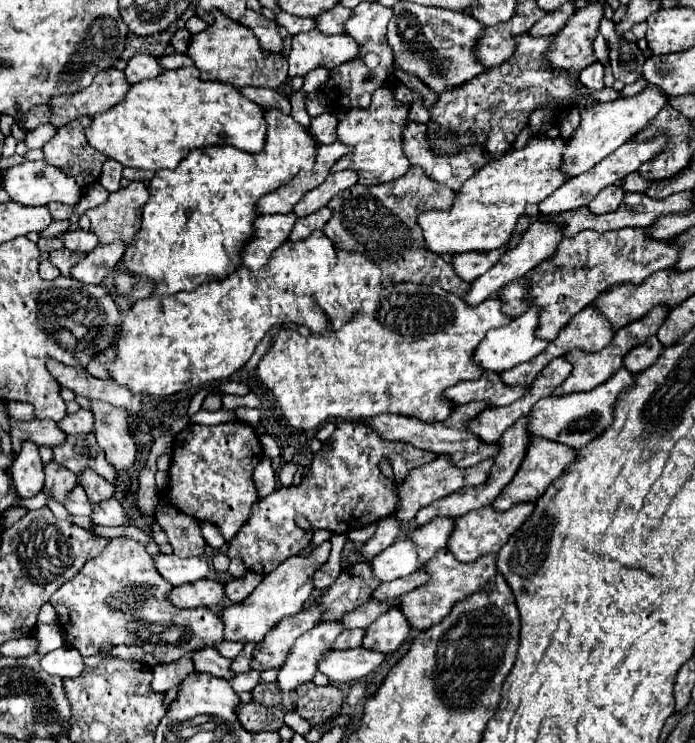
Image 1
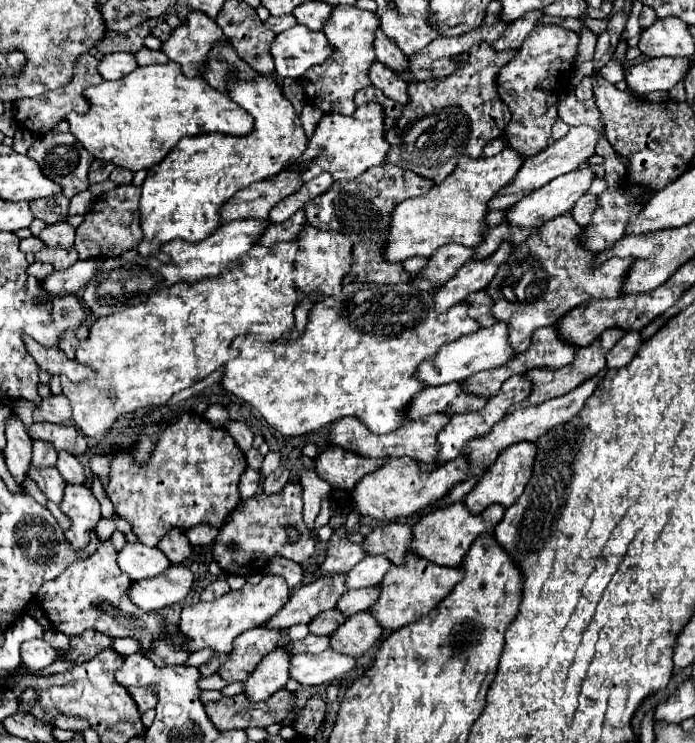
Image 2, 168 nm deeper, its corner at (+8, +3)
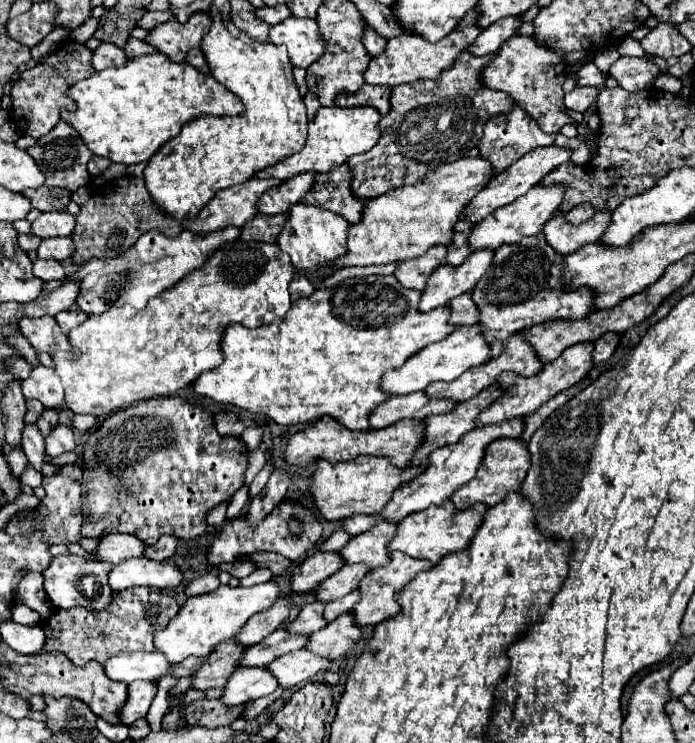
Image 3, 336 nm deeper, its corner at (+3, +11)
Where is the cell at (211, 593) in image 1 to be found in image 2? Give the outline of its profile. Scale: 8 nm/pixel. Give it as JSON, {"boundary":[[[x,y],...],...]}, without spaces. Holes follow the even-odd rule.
{"boundary":[[[173,565],[161,577],[133,581],[127,597],[143,611],[155,611],[179,603],[193,587],[193,573],[183,565]]]}

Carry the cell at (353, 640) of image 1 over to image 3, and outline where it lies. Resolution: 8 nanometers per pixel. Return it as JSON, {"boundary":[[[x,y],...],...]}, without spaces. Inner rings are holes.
{"boundary":[[[284,627],[276,629],[270,637],[266,637],[266,641],[260,641],[258,645],[252,645],[244,657],[240,667],[250,667],[250,665],[270,665],[270,661],[292,653],[296,649],[304,649],[308,643],[308,635],[296,635],[286,631]]]}

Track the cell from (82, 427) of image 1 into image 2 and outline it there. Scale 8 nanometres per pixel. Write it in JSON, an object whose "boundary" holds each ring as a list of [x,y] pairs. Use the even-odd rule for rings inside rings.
{"boundary":[[[49,395],[43,397],[41,403],[35,405],[33,409],[33,419],[35,421],[49,421],[49,423],[69,423],[71,419],[71,405],[65,395]]]}

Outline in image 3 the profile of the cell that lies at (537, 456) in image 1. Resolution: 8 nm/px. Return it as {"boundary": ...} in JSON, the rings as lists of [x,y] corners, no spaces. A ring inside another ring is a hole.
{"boundary":[[[522,439],[492,441],[486,447],[484,467],[478,471],[478,477],[474,477],[474,481],[470,481],[462,489],[458,489],[458,493],[454,493],[454,497],[452,497],[452,501],[458,509],[468,509],[474,503],[496,505],[506,497],[506,493],[518,491],[518,485],[522,485],[528,469],[530,469],[530,451],[528,451],[526,441],[522,441]]]}

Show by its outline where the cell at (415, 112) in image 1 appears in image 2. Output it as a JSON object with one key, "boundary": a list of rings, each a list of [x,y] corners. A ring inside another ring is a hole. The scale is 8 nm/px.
{"boundary":[[[373,61],[373,65],[369,67],[369,77],[371,77],[373,85],[379,87],[387,97],[391,97],[403,105],[409,101],[407,83],[403,79],[399,79],[397,73],[393,73],[393,69],[389,69],[387,65]]]}

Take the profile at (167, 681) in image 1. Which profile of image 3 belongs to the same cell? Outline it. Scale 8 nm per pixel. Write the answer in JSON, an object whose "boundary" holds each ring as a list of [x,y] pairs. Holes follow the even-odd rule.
{"boundary":[[[134,681],[128,685],[128,701],[120,713],[124,725],[132,725],[136,719],[146,717],[152,699],[156,697],[156,683],[154,681]]]}

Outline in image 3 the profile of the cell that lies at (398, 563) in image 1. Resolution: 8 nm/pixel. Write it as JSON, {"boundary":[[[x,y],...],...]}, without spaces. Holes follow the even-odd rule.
{"boundary":[[[366,563],[344,565],[338,573],[334,573],[334,577],[328,577],[326,581],[322,581],[322,585],[316,587],[318,599],[322,603],[328,603],[336,597],[342,597],[342,595],[354,591],[360,585],[360,581],[366,577],[366,573],[370,573],[370,565],[366,565]]]}

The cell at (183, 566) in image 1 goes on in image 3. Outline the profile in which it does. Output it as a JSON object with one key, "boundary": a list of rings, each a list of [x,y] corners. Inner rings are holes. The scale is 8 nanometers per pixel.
{"boundary":[[[114,533],[110,537],[104,537],[100,547],[94,553],[98,555],[100,561],[104,559],[114,565],[120,565],[126,559],[144,557],[144,549],[146,549],[146,545],[138,537],[134,537],[130,533]]]}

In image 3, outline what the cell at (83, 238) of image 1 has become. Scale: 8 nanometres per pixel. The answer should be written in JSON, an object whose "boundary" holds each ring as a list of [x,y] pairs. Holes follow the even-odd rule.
{"boundary":[[[42,213],[34,223],[32,223],[32,233],[38,235],[40,239],[50,239],[50,237],[66,237],[74,231],[76,219],[70,213]]]}

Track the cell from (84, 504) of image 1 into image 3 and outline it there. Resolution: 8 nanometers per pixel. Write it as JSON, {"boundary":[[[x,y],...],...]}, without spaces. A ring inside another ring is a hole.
{"boundary":[[[26,425],[22,439],[24,439],[24,441],[22,441],[22,451],[26,453],[28,463],[30,463],[34,469],[40,471],[42,465],[44,465],[44,457],[46,457],[44,437],[38,433],[38,427],[36,427],[36,425]]]}

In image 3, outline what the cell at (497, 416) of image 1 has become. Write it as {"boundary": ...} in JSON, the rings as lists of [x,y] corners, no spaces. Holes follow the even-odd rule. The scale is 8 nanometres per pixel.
{"boundary":[[[472,397],[464,403],[460,403],[454,411],[444,415],[432,415],[426,419],[426,441],[424,451],[434,451],[444,445],[456,443],[466,431],[476,427],[476,417],[488,409],[496,399],[494,397]]]}

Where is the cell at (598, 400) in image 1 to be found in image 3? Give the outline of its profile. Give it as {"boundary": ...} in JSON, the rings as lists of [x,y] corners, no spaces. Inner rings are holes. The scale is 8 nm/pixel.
{"boundary":[[[524,417],[502,421],[498,425],[474,427],[470,433],[464,433],[462,441],[458,441],[456,445],[446,445],[446,449],[438,449],[438,453],[432,453],[430,467],[422,473],[422,477],[418,477],[418,481],[414,481],[414,485],[406,485],[406,489],[402,489],[402,493],[394,493],[394,501],[390,501],[390,509],[386,509],[386,513],[382,513],[382,517],[352,515],[344,521],[346,531],[350,535],[360,535],[360,533],[368,531],[372,525],[376,525],[378,521],[398,523],[400,519],[404,519],[406,515],[410,515],[414,511],[424,511],[428,505],[442,505],[462,485],[466,485],[468,481],[472,481],[476,477],[476,471],[482,467],[482,461],[486,455],[484,451],[492,441],[496,441],[500,437],[522,437],[522,433],[524,433]]]}

